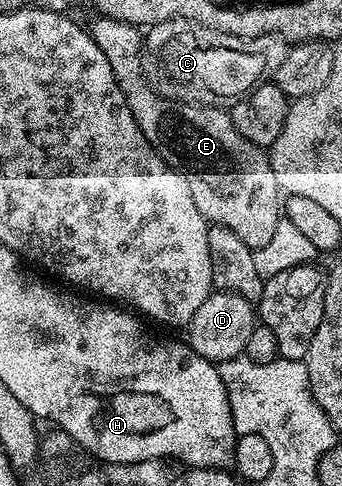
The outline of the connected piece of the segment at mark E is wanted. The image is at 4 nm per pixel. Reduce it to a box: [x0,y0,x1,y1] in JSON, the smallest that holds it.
[89,17,281,248]

